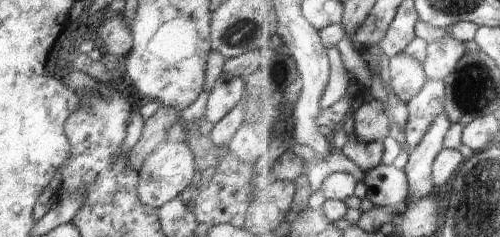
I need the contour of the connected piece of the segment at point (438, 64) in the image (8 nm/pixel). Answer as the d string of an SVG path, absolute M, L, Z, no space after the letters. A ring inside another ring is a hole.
M453 35L448 36L447 39L451 39L451 41L429 44L429 59L425 63L429 79L435 79L435 81L447 79L459 67L463 57L467 55L465 43L457 41Z

